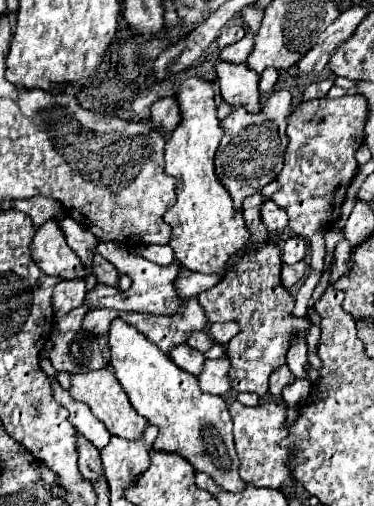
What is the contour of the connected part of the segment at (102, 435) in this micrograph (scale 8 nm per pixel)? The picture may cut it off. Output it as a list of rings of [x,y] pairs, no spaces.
[[[52,382],[54,386],[54,398],[68,408],[70,412],[70,424],[74,424],[74,428],[96,448],[102,450],[104,446],[108,446],[110,442],[110,432],[106,430],[106,426],[90,412],[90,408],[86,408],[86,404],[72,400],[72,396],[60,388],[58,382]]]

